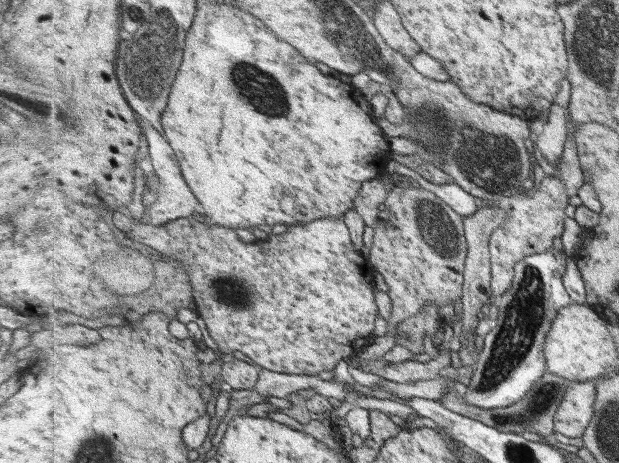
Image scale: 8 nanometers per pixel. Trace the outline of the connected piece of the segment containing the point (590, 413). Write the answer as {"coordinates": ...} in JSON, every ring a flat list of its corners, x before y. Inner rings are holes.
{"coordinates":[[595,380,571,382,565,400,559,405,554,416,557,432,568,438,583,438,595,414,596,386]]}

